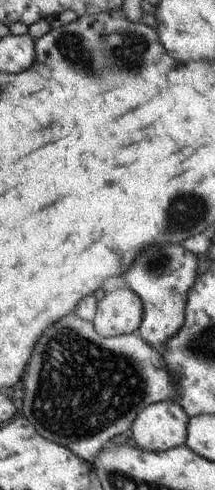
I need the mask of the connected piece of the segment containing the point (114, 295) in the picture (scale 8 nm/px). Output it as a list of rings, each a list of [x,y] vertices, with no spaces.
[[[126,287],[105,292],[96,302],[93,323],[94,331],[104,337],[131,334],[142,319],[140,298]]]

